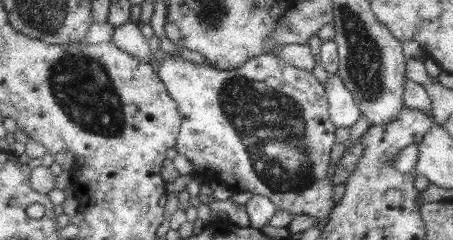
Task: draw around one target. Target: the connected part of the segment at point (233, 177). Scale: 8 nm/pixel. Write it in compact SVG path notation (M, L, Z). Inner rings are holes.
M263 54L247 61L240 68L223 70L213 65L195 64L185 61L182 57L165 57L158 67L158 74L168 87L169 93L178 101L179 111L183 117L182 129L176 145L177 153L186 155L194 162L194 171L197 175L205 178L209 182L217 180L226 183L234 191L249 191L253 195L268 197L277 209L296 215L310 215L316 219L316 223L329 215L333 200L331 194L333 191L333 182L329 183L325 179L325 173L329 169L329 151L333 147L334 123L330 121L330 115L327 115L327 97L323 91L323 85L311 75L311 70L297 69L295 66L287 65L283 59L279 59L275 54Z

